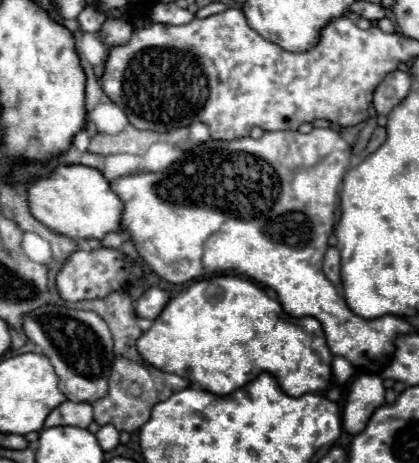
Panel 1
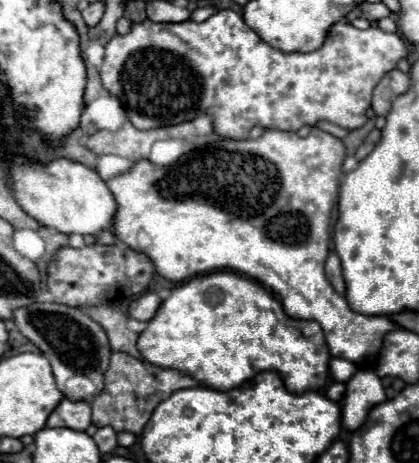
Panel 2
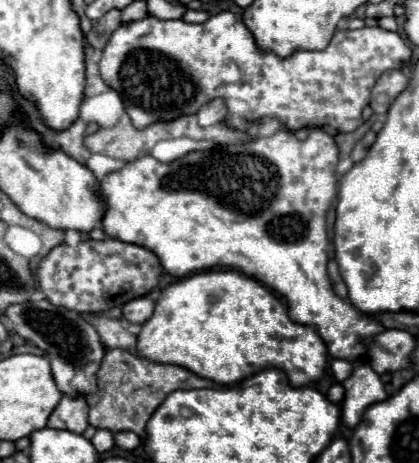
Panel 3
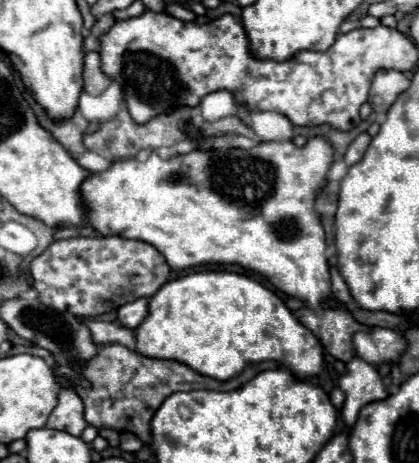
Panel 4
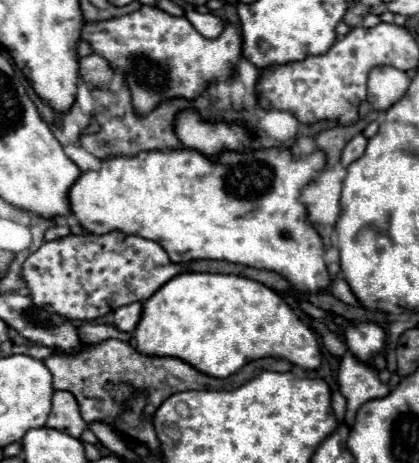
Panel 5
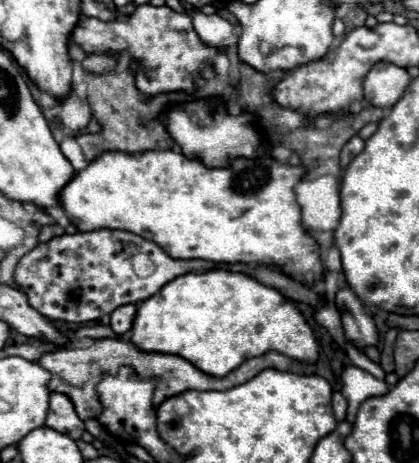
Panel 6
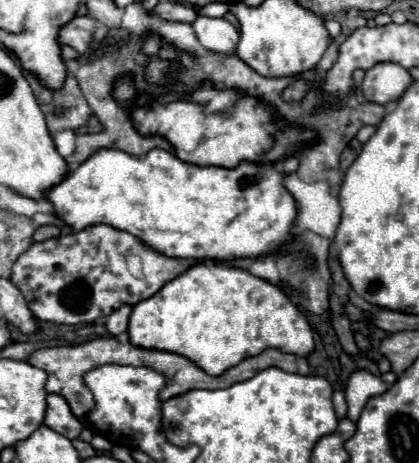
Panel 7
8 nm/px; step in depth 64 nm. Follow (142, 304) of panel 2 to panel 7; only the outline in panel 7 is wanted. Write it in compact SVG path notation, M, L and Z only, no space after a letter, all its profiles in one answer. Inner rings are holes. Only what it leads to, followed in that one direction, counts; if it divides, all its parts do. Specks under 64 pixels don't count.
M122 306L118 308L116 312L112 312L106 320L106 330L112 334L112 336L120 336L122 332L126 332L128 328L128 316L132 312L132 306Z

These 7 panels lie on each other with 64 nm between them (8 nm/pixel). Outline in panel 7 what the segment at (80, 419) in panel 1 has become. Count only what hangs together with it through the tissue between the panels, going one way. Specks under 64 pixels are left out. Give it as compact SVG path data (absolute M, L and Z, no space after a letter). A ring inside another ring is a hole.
M48 394L46 398L48 402L48 408L46 408L46 418L44 418L44 424L52 430L56 430L58 434L74 440L78 438L80 430L82 430L82 424L76 420L76 416L70 412L66 400L62 396L56 396L56 394Z

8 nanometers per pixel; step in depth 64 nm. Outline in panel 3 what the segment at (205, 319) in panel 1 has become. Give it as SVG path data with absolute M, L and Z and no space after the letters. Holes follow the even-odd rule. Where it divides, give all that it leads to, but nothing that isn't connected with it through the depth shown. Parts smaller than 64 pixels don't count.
M236 270L196 272L168 284L156 298L152 318L142 324L138 352L152 362L180 364L182 368L220 384L234 384L256 374L264 366L272 366L288 372L292 384L304 386L320 380L326 366L326 348L320 336L316 336L316 330L290 320L284 304L264 284Z

